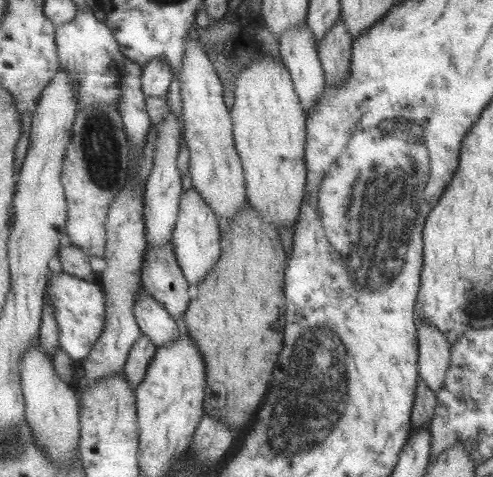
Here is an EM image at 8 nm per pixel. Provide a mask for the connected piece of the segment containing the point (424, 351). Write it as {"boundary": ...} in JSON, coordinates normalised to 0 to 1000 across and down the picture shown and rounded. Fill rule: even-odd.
{"boundary":[[[846,669],[846,715],[850,730],[850,792],[864,809],[888,822],[905,797],[915,757],[915,721],[911,713],[874,679]]]}

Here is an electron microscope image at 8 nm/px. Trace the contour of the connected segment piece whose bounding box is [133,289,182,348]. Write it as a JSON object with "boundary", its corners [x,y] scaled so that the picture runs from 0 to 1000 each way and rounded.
{"boundary":[[[292,606],[280,610],[276,642],[270,648],[286,700],[294,700],[318,730],[337,725],[367,704],[365,677]]]}

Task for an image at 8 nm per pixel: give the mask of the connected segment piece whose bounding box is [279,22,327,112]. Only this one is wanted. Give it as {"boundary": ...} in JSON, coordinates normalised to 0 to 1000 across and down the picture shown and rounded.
{"boundary":[[[623,46],[582,59],[566,92],[574,134],[592,159],[609,218],[627,235],[663,189],[645,92],[639,92]]]}

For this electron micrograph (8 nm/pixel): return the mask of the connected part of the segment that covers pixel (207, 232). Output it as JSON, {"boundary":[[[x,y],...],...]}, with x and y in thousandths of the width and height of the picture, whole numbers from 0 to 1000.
{"boundary":[[[391,392],[371,405],[347,507],[353,518],[353,537],[389,608],[426,574],[442,549],[448,535],[448,493],[450,468],[418,421]]]}

